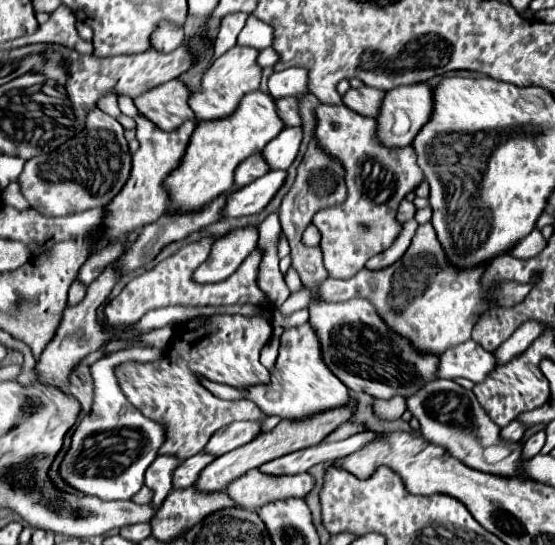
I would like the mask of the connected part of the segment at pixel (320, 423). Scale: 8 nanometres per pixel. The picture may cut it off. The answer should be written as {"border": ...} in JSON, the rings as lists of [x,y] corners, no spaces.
{"border":[[[348,403],[346,407],[342,409],[332,409],[332,411],[326,411],[318,417],[310,417],[310,421],[280,421],[272,431],[268,433],[260,433],[258,437],[254,437],[250,443],[234,449],[234,451],[228,451],[220,457],[216,457],[210,465],[206,465],[202,471],[200,471],[200,477],[198,481],[194,483],[194,489],[198,489],[200,493],[216,493],[216,491],[222,491],[230,481],[238,479],[240,475],[244,475],[246,471],[254,469],[254,467],[260,467],[264,465],[266,461],[272,461],[276,457],[282,457],[282,455],[288,455],[292,451],[298,451],[298,449],[306,449],[306,447],[312,447],[312,445],[318,445],[328,433],[332,433],[338,425],[342,425],[352,413],[352,405]]]}

